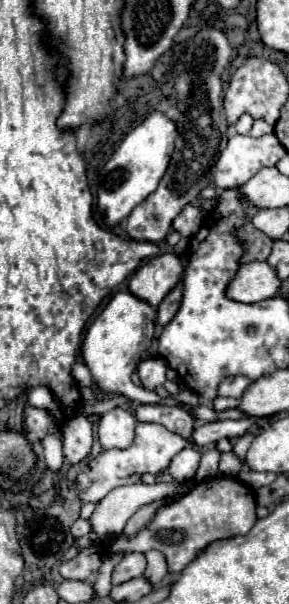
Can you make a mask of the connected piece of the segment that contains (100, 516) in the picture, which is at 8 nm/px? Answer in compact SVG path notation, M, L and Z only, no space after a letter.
M172 482L172 484L130 484L130 486L120 486L114 488L104 500L98 502L96 510L92 512L90 526L92 532L98 536L116 536L124 530L124 524L128 518L142 508L144 504L150 504L154 500L174 496L176 490L182 486L182 482Z

